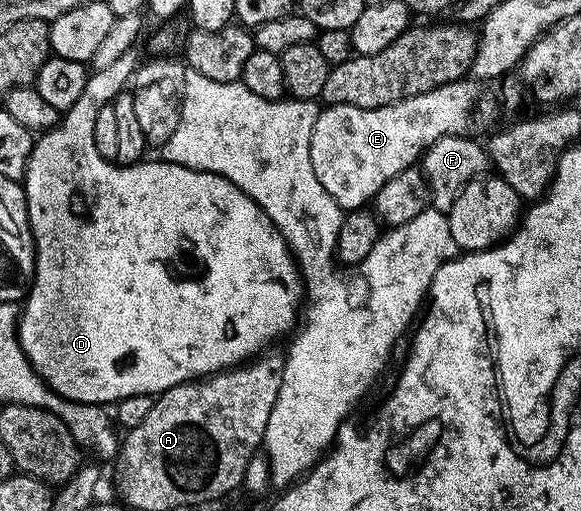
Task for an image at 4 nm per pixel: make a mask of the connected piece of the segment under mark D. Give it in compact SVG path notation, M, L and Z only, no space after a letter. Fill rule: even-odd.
M132 50L121 54L117 62L104 68L96 68L88 75L85 90L81 90L79 103L62 113L61 126L47 130L38 137L37 142L32 143L31 162L21 181L23 192L27 196L31 237L35 243L35 279L32 280L25 297L25 303L22 305L24 308L19 312L19 345L35 373L47 386L61 398L72 400L75 404L114 406L120 400L133 398L137 394L154 398L176 384L185 384L188 380L201 380L205 376L242 365L256 354L262 353L268 346L274 345L271 343L282 332L290 333L296 327L297 317L305 300L305 284L301 279L301 269L292 249L291 252L287 249L288 241L277 230L275 223L263 213L261 206L249 200L244 192L230 184L226 178L201 174L192 168L176 168L162 158L144 159L141 166L113 166L112 161L103 160L101 154L95 152L89 108L87 112L85 105L112 103L115 97L126 89L141 64L141 57L139 58L137 53L138 51Z

